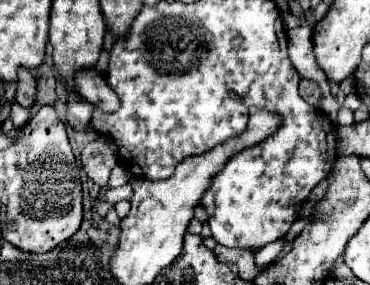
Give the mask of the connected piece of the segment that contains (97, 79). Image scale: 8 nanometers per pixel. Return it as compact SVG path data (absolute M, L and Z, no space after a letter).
M96 68L78 70L74 74L74 88L84 100L100 106L104 112L114 112L120 106L118 96L108 88L108 84L102 80L102 76L98 76Z

